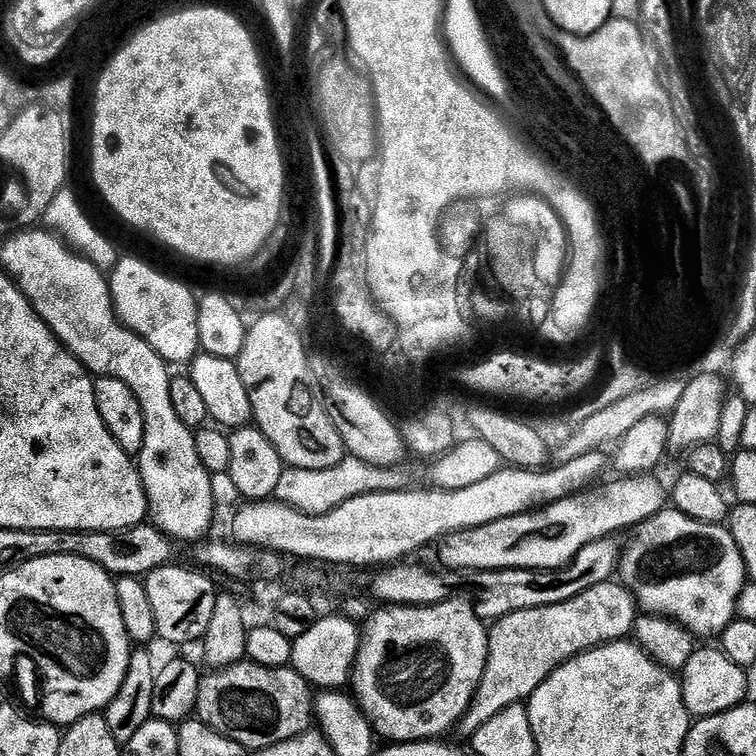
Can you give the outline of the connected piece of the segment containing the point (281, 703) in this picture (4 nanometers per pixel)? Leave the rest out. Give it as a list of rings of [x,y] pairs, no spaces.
[[[232,662],[201,679],[195,715],[243,748],[269,748],[313,727],[314,688],[291,666],[267,668],[253,662]]]

